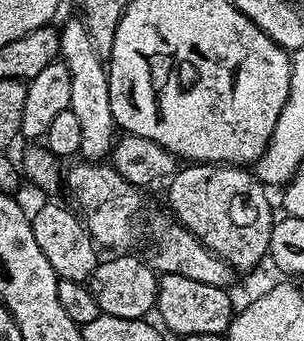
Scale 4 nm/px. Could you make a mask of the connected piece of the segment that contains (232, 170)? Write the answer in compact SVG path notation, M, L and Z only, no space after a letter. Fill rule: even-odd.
M213 162L183 165L169 179L166 202L174 221L203 242L236 272L254 270L270 252L276 213L270 207L267 187L244 166Z

